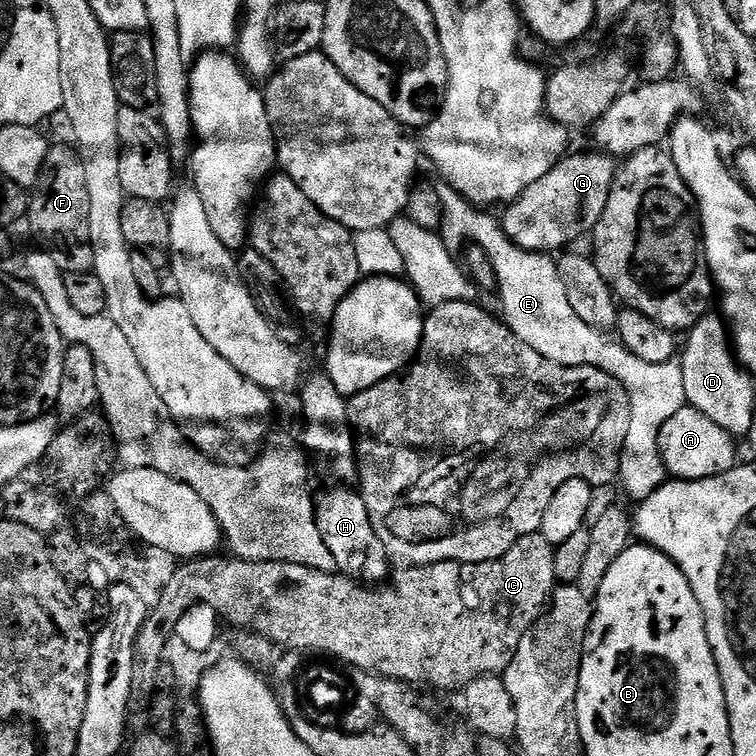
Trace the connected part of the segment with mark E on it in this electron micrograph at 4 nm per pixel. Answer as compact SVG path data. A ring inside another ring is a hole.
M520 249L519 253L502 254L495 266L496 288L500 292L499 315L519 340L538 350L542 358L564 368L602 370L613 376L626 393L628 433L620 456L618 452L618 480L624 483L624 492L633 502L650 498L654 490L666 483L660 457L660 431L687 403L681 365L675 359L657 364L642 362L642 358L634 358L611 335L582 322L565 296L556 270L557 261L549 253Z

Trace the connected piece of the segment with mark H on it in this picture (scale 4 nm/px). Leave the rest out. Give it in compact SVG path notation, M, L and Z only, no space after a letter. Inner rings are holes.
M348 486L332 487L336 488L322 493L321 496L319 493L316 500L316 521L322 534L322 542L326 542L330 554L334 554L336 572L365 586L383 585L389 579L390 557L380 539L374 534L372 519L366 510L363 496L359 491L352 489L351 492L348 489L351 487Z

